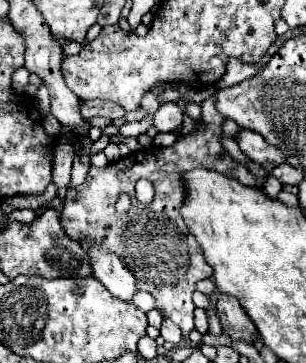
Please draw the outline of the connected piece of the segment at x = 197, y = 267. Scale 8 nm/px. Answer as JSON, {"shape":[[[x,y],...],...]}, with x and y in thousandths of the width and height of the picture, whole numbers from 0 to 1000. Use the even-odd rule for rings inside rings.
{"shape":[[[699,262],[660,278],[660,339],[621,372],[588,372],[562,405],[484,405],[490,416],[458,410],[451,421],[425,421],[405,444],[373,444],[333,466],[294,460],[288,488],[268,510],[229,515],[209,548],[203,576],[203,625],[216,647],[255,669],[294,664],[307,680],[340,680],[346,691],[386,702],[412,736],[444,763],[444,791],[464,802],[490,802],[510,824],[516,857],[556,873],[588,906],[595,928],[614,934],[634,906],[634,851],[627,807],[641,796],[641,774],[693,758],[693,736],[673,725],[660,702],[660,680],[614,636],[588,576],[608,554],[608,510],[595,482],[641,460],[680,460],[739,488],[797,499],[824,515],[843,515],[830,482],[771,449],[739,410],[725,405],[725,339],[732,322],[699,295]],[[451,493],[484,493],[503,510],[503,548],[484,565],[464,565],[438,543],[438,510]],[[412,532],[431,554],[412,587],[379,581],[386,543]]]}

